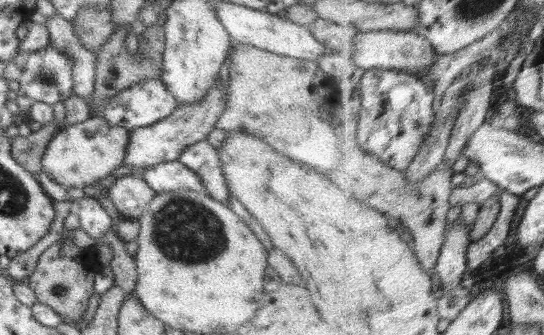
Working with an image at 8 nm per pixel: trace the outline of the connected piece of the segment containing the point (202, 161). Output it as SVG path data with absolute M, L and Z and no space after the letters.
M207 140L198 141L185 148L178 160L200 177L207 194L229 207L230 191L227 189L217 149Z

